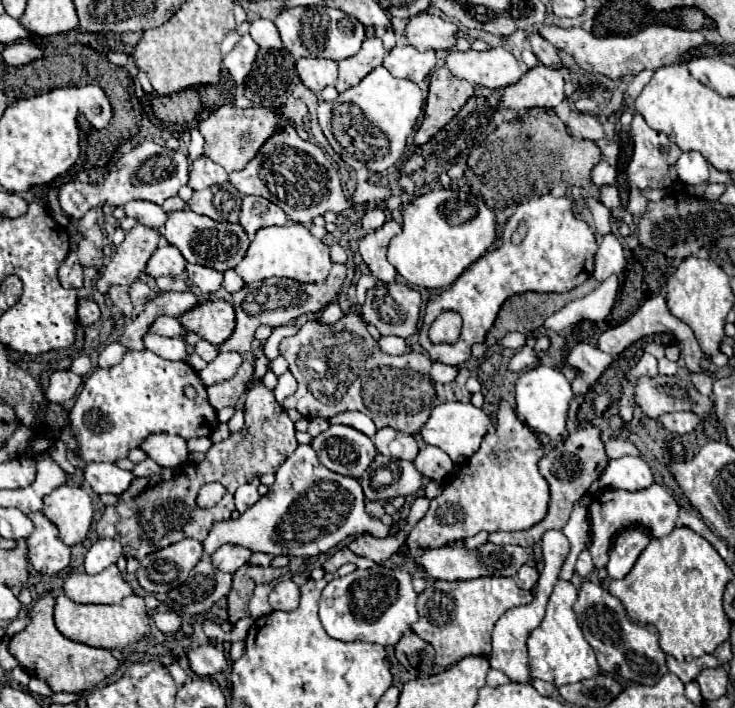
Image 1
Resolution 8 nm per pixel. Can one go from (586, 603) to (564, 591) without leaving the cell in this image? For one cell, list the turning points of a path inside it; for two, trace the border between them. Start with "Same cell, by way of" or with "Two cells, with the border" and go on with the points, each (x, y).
Two cells, with the border (578, 590), (578, 598), (574, 603), (573, 610), (577, 615), (577, 620), (585, 640), (595, 651), (600, 671)

